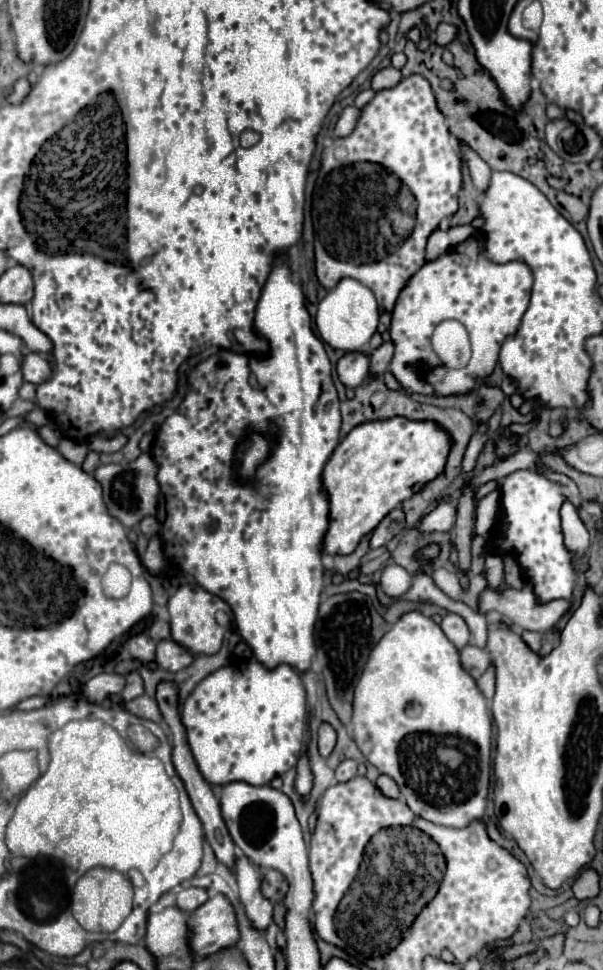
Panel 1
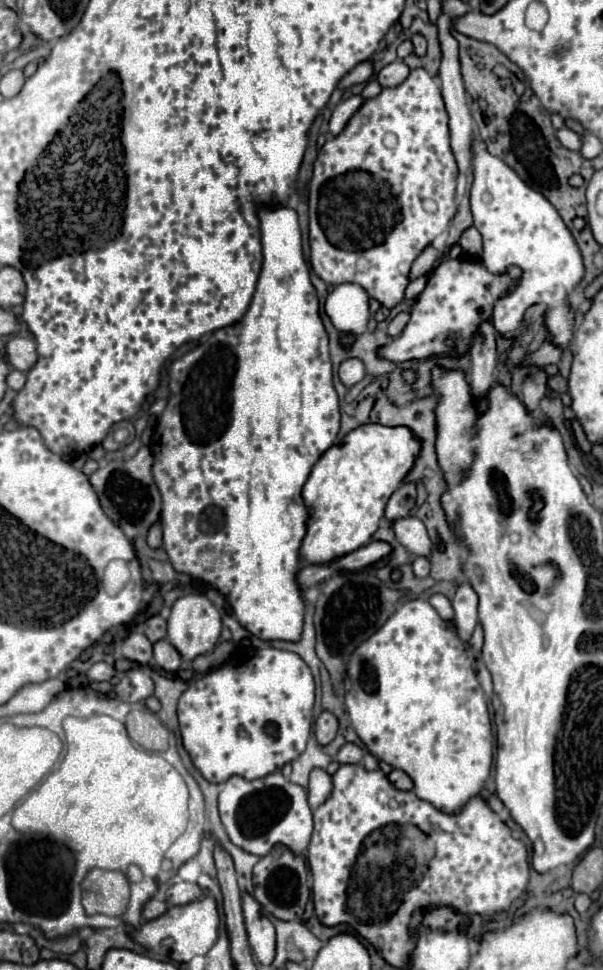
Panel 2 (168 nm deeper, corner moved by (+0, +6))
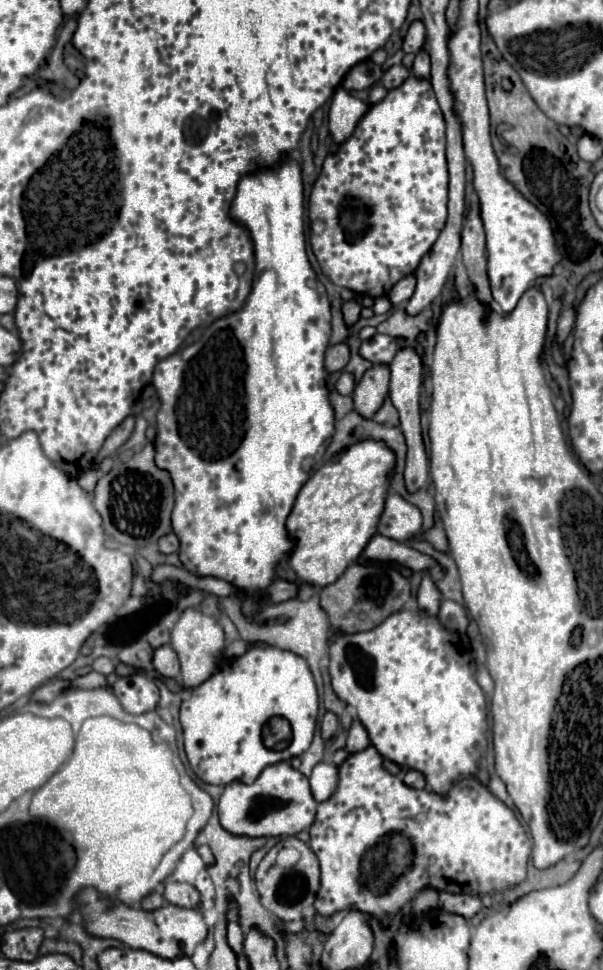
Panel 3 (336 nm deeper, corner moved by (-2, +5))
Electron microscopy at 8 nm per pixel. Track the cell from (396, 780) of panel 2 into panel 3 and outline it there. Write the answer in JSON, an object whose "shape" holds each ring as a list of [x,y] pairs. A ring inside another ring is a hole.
{"shape":[[[408,770],[408,772],[406,772],[406,776],[404,776],[404,784],[410,786],[410,788],[418,788],[418,790],[426,786],[424,776],[422,776],[420,772],[416,772],[416,770]]]}

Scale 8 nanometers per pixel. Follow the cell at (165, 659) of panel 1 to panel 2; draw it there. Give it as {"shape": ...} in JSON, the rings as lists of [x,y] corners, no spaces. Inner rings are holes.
{"shape":[[[166,639],[154,643],[154,661],[160,669],[164,671],[178,671],[182,665],[182,657],[176,651],[176,647],[172,643],[168,643]]]}

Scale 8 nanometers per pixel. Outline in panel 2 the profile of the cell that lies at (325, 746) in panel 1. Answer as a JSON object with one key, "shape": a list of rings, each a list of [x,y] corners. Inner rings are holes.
{"shape":[[[322,711],[322,715],[316,719],[314,725],[314,735],[320,745],[328,745],[338,731],[338,719],[330,711]]]}

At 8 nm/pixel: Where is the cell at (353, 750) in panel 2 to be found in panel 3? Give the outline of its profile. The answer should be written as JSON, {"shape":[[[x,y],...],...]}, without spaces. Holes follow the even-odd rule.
{"shape":[[[354,720],[352,722],[352,728],[348,730],[348,742],[346,742],[346,752],[348,754],[356,754],[356,752],[362,752],[370,746],[370,740],[368,740],[368,734],[364,730],[364,726]]]}

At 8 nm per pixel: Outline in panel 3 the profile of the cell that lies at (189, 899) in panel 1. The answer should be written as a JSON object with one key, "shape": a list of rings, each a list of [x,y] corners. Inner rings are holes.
{"shape":[[[168,882],[164,890],[166,902],[182,908],[196,908],[200,904],[200,892],[192,884],[180,884],[180,882]]]}

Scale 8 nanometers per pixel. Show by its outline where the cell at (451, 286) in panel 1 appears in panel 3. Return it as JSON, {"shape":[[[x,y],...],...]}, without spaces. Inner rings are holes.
{"shape":[[[374,334],[360,348],[362,358],[370,360],[372,364],[390,364],[394,360],[394,352],[394,340],[384,340],[384,334]]]}

